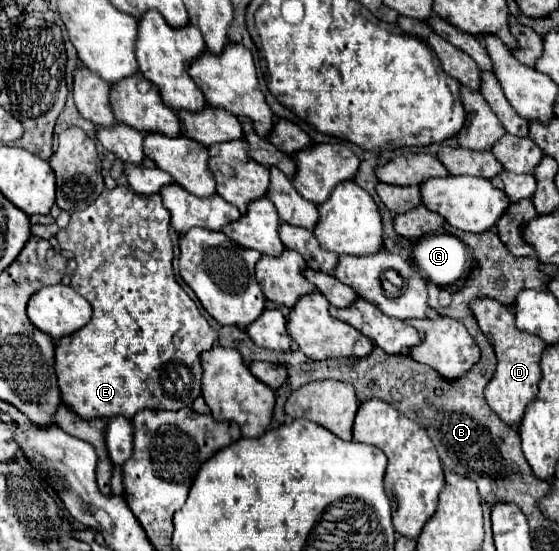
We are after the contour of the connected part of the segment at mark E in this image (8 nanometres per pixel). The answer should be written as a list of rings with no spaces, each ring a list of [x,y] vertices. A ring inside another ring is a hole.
[[[118,184],[114,190],[104,188],[104,192],[84,210],[72,212],[70,224],[60,230],[56,234],[56,240],[60,244],[60,248],[64,252],[70,252],[76,260],[76,272],[70,280],[70,288],[74,288],[80,296],[84,296],[94,314],[88,326],[80,328],[78,332],[64,336],[56,342],[56,374],[58,374],[58,386],[62,392],[62,402],[66,406],[70,406],[78,416],[90,420],[90,418],[110,418],[110,416],[124,416],[124,418],[132,418],[138,410],[144,408],[156,408],[156,410],[180,410],[186,406],[192,406],[192,402],[200,396],[202,390],[202,364],[200,364],[200,354],[210,350],[214,346],[214,342],[218,340],[218,332],[208,324],[208,320],[200,314],[200,310],[196,308],[194,300],[182,290],[182,286],[176,282],[174,278],[174,270],[172,270],[172,240],[168,234],[170,228],[170,212],[168,208],[164,208],[160,194],[152,194],[152,196],[140,196],[136,192],[132,192],[132,188]]]

